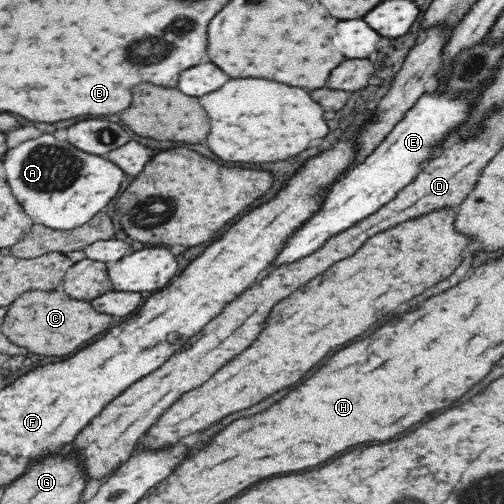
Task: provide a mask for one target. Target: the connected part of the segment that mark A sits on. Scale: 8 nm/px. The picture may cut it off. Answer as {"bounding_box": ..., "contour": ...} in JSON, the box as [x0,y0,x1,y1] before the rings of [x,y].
{"bounding_box":[4,134,124,230],"contour":[[[50,134],[32,138],[32,140],[26,140],[26,142],[20,142],[18,146],[14,146],[6,154],[4,170],[6,170],[6,178],[12,186],[12,192],[34,224],[44,224],[54,230],[72,230],[86,224],[118,194],[120,184],[124,180],[124,172],[116,164],[112,164],[104,158],[92,156],[92,154],[84,154],[82,150],[74,148],[72,144],[60,142]]]}

